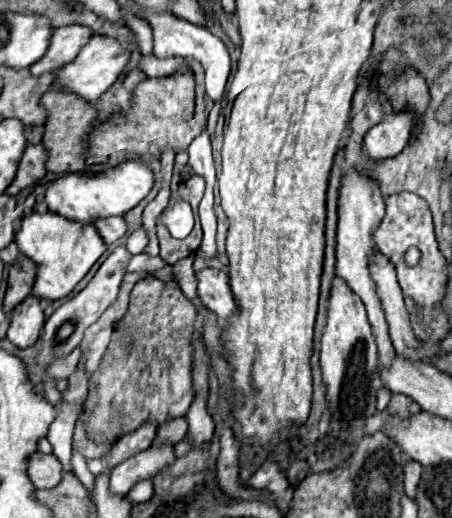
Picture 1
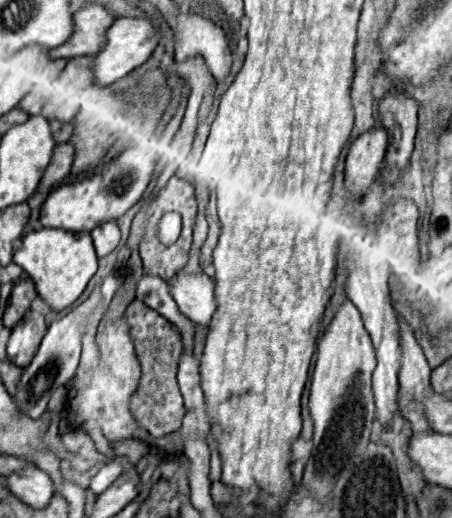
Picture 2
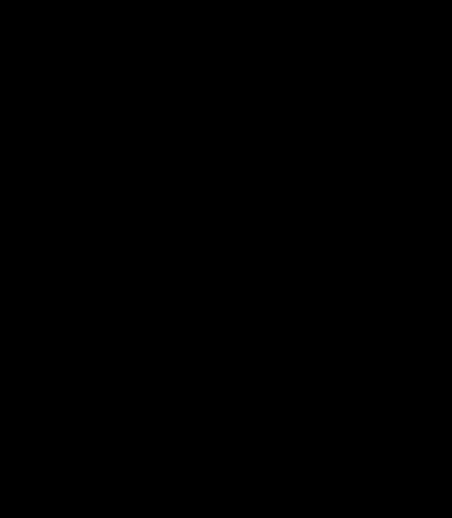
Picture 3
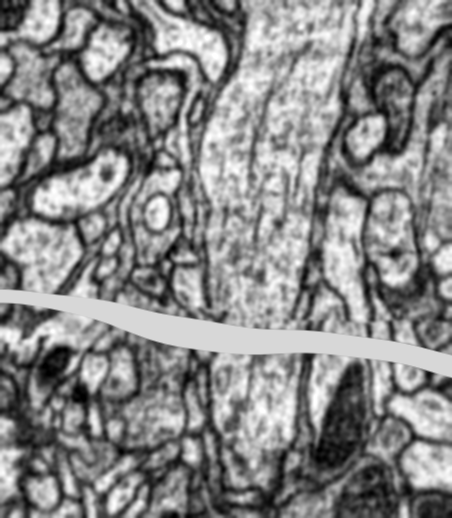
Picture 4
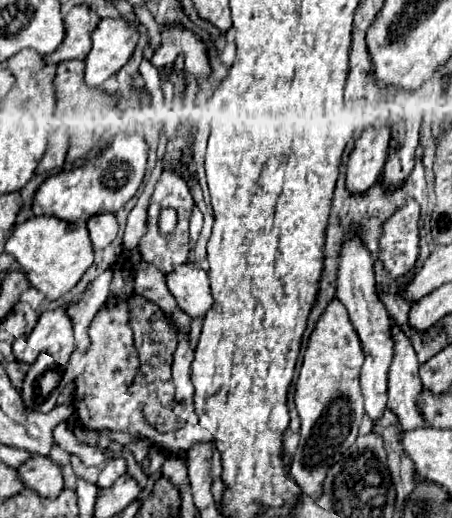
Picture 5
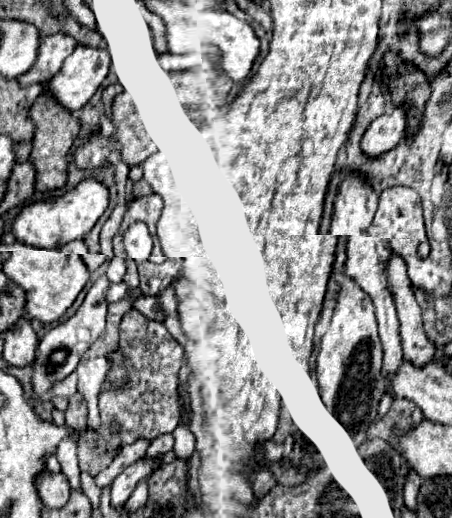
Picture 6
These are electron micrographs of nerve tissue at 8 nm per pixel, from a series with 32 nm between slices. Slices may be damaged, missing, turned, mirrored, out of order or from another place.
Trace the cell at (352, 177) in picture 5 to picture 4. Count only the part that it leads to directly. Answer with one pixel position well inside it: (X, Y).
(371, 132)

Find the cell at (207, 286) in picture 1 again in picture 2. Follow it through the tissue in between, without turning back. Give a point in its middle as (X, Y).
(193, 292)

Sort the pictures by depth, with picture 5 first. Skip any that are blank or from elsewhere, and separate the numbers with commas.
5, 2, 4, 6, 1

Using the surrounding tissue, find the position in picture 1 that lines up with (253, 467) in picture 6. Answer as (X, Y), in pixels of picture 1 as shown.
(287, 456)

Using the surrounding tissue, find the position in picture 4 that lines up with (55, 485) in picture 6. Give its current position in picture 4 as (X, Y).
(47, 490)

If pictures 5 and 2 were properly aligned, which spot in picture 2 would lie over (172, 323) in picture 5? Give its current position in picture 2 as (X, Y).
(173, 329)

